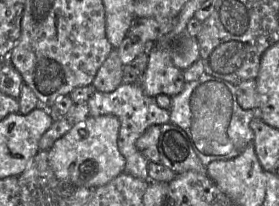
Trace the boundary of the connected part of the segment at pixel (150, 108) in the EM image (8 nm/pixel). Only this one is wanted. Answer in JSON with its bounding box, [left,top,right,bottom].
[87,82,170,180]

